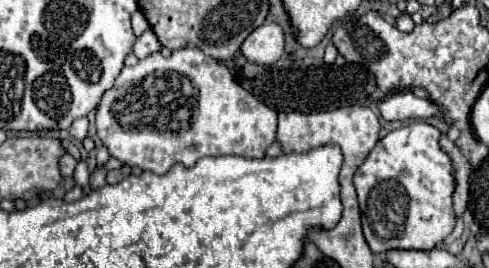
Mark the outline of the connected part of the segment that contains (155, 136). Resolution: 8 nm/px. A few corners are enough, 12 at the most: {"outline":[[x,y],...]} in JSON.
{"outline":[[186,45],[96,109],[118,161],[264,157],[276,111]]}

